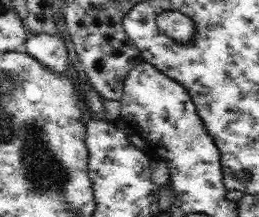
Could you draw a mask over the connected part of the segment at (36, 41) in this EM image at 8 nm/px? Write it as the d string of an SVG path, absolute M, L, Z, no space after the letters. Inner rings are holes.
M30 34L25 41L27 52L50 68L53 72L62 73L68 63L67 45L63 36L56 34Z

